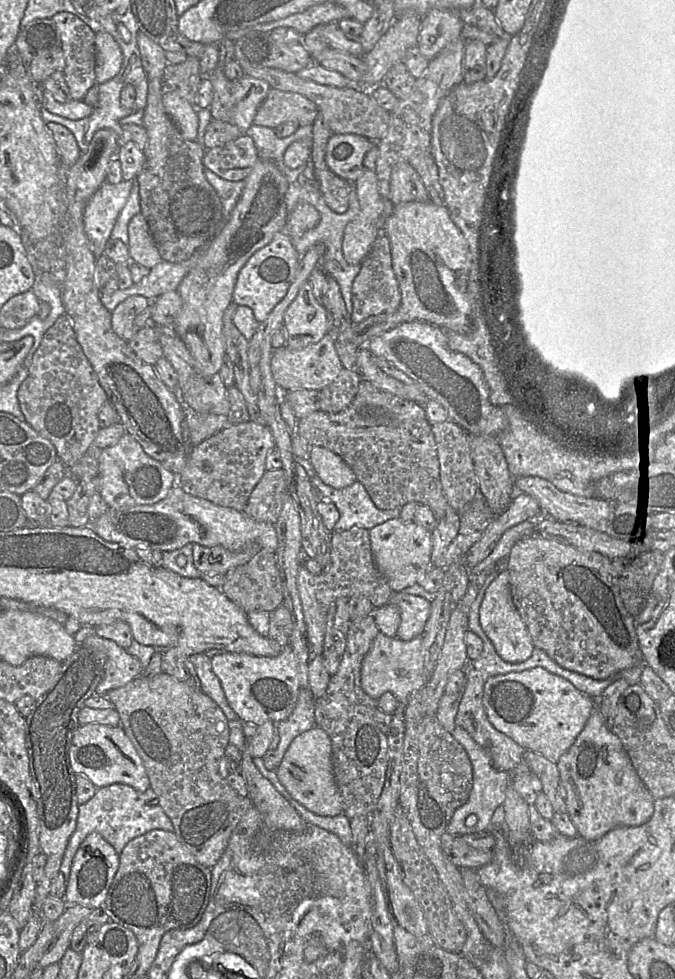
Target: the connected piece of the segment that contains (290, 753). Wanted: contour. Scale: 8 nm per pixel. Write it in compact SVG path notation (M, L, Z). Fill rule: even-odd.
M319 726L293 739L275 771L291 797L309 811L319 816L329 817L343 814L343 802L336 786L332 767L331 740Z

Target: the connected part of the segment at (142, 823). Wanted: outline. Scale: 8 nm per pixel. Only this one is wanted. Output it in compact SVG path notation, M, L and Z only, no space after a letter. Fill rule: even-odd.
M114 783L98 788L92 798L86 803L79 805L76 828L68 841L60 865L60 872L65 877L66 885L74 856L88 834L92 832L99 833L120 855L130 840L154 829L174 831L174 826L159 804L159 799L151 787L144 792L140 792L130 785L122 783ZM105 801L111 803L110 809L103 808Z

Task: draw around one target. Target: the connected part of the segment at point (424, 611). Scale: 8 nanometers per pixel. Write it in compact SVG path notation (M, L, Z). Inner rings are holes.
M400 591L392 593L388 604L395 604L400 610L401 621L396 637L409 641L423 634L431 611L429 601L420 596Z

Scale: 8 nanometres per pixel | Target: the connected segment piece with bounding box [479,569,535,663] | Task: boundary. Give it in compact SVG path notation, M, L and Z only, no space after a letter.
M506 569L501 570L486 589L479 608L479 620L483 631L504 661L521 663L531 656L535 646L525 623L513 603L509 584L509 572Z

